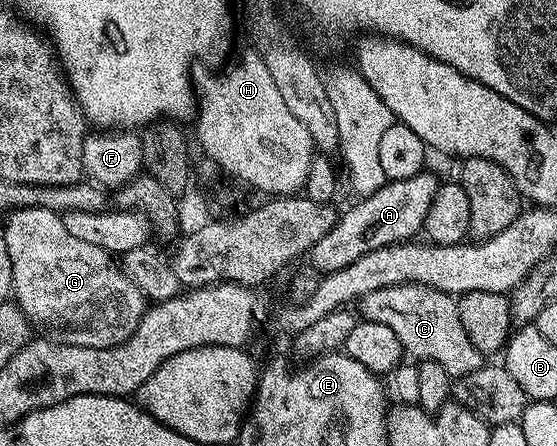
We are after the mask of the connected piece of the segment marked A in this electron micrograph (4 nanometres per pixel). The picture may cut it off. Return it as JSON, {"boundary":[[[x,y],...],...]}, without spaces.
{"boundary":[[[430,170],[418,172],[413,178],[387,180],[380,183],[374,192],[368,192],[347,213],[336,219],[333,230],[321,238],[309,253],[310,267],[319,274],[335,272],[349,262],[357,262],[369,250],[381,250],[391,244],[401,244],[418,237],[423,232],[423,223],[433,204],[441,180]]]}

